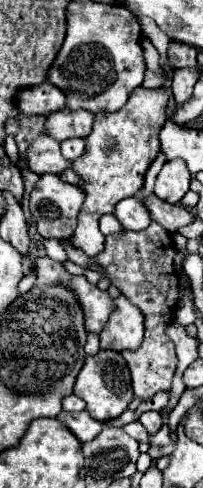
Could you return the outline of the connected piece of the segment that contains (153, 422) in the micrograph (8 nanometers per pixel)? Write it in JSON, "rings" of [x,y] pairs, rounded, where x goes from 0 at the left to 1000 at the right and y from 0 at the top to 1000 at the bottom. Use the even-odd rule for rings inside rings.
{"rings":[[[714,842],[714,846],[695,846],[685,863],[714,871],[714,879],[724,879],[734,887],[773,887],[783,875],[793,875],[793,867],[803,867],[783,842]]]}

